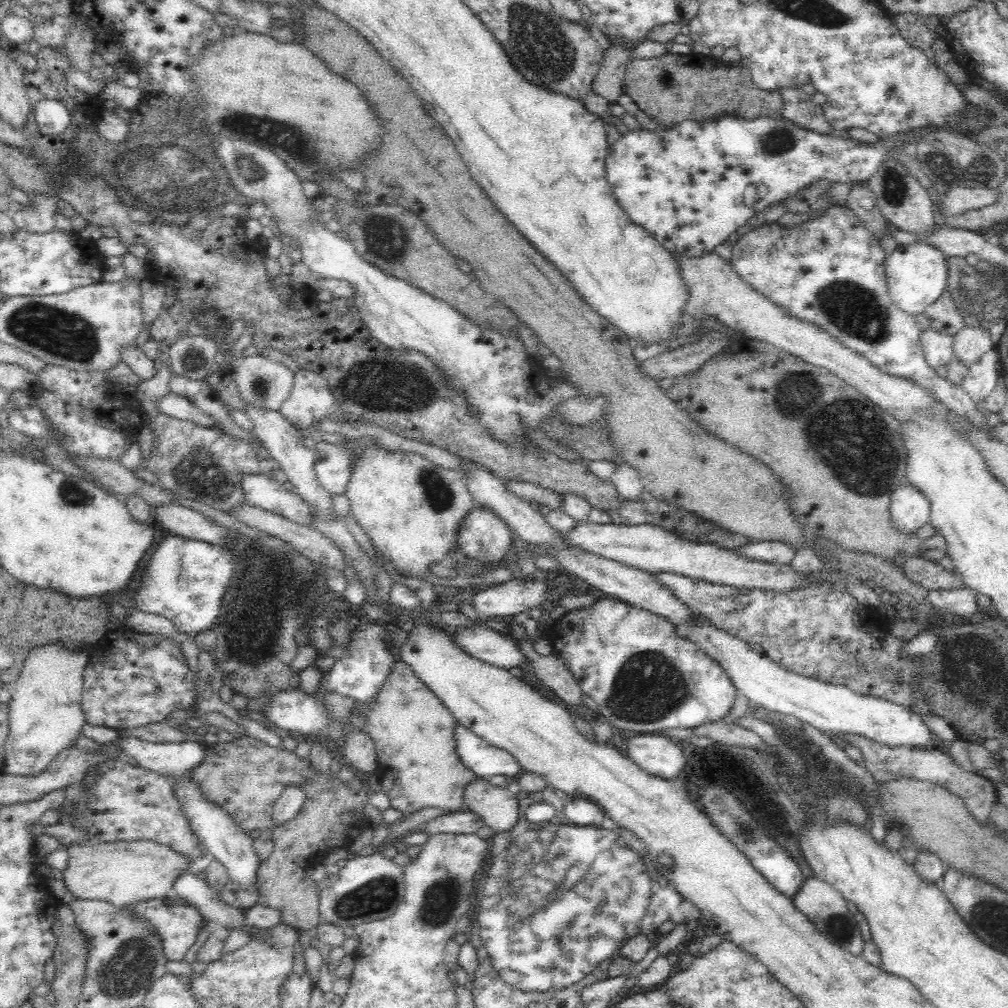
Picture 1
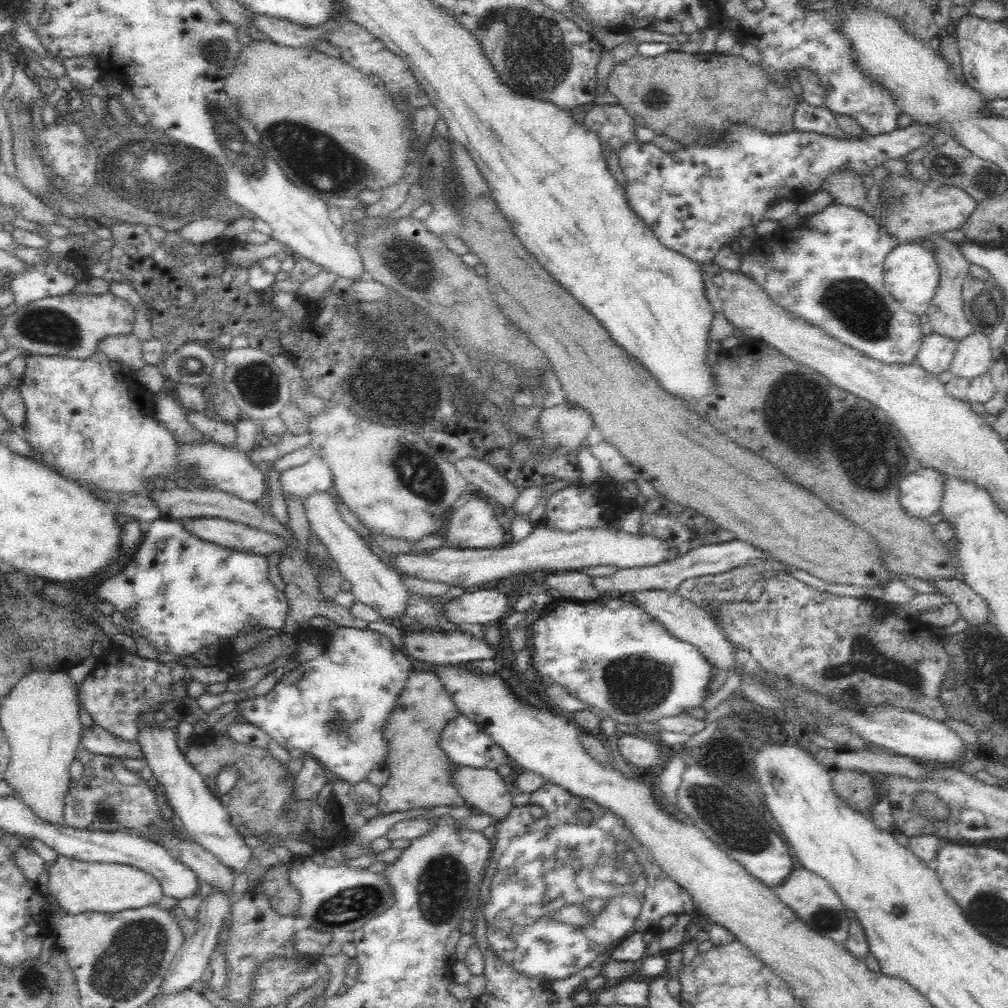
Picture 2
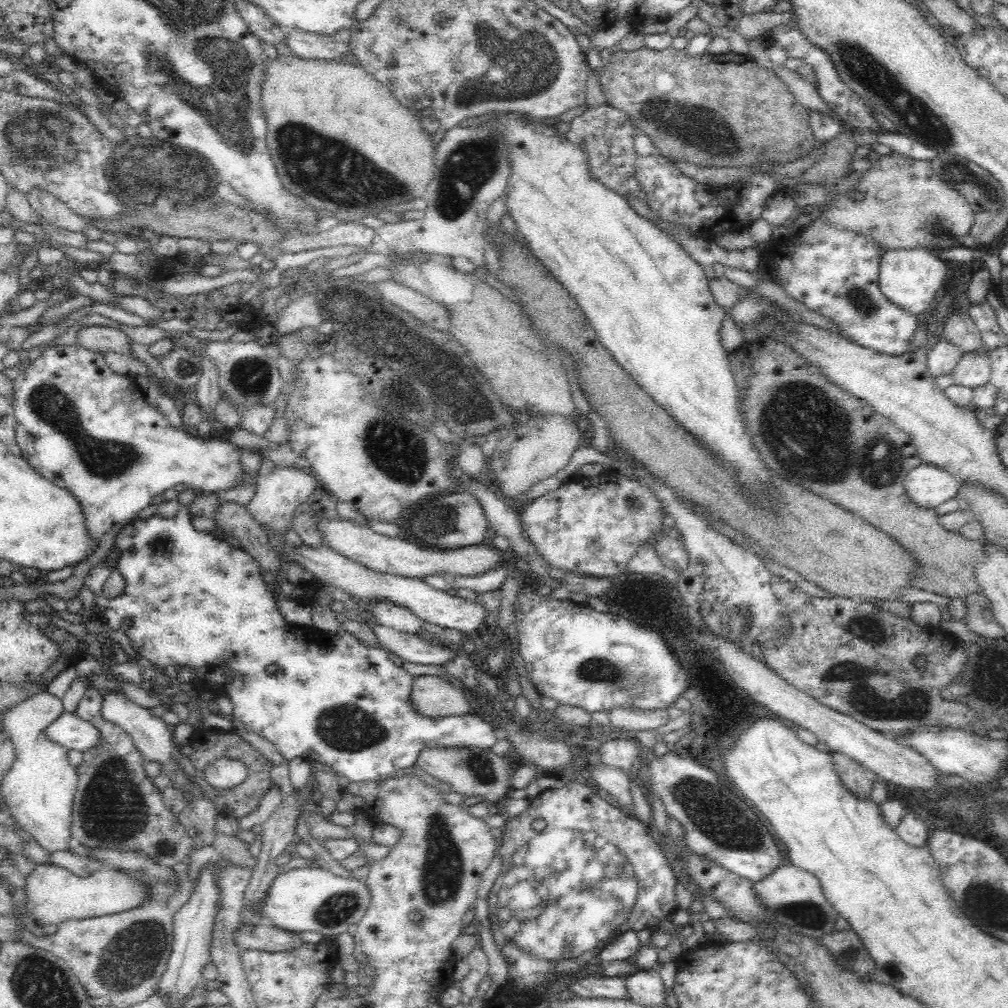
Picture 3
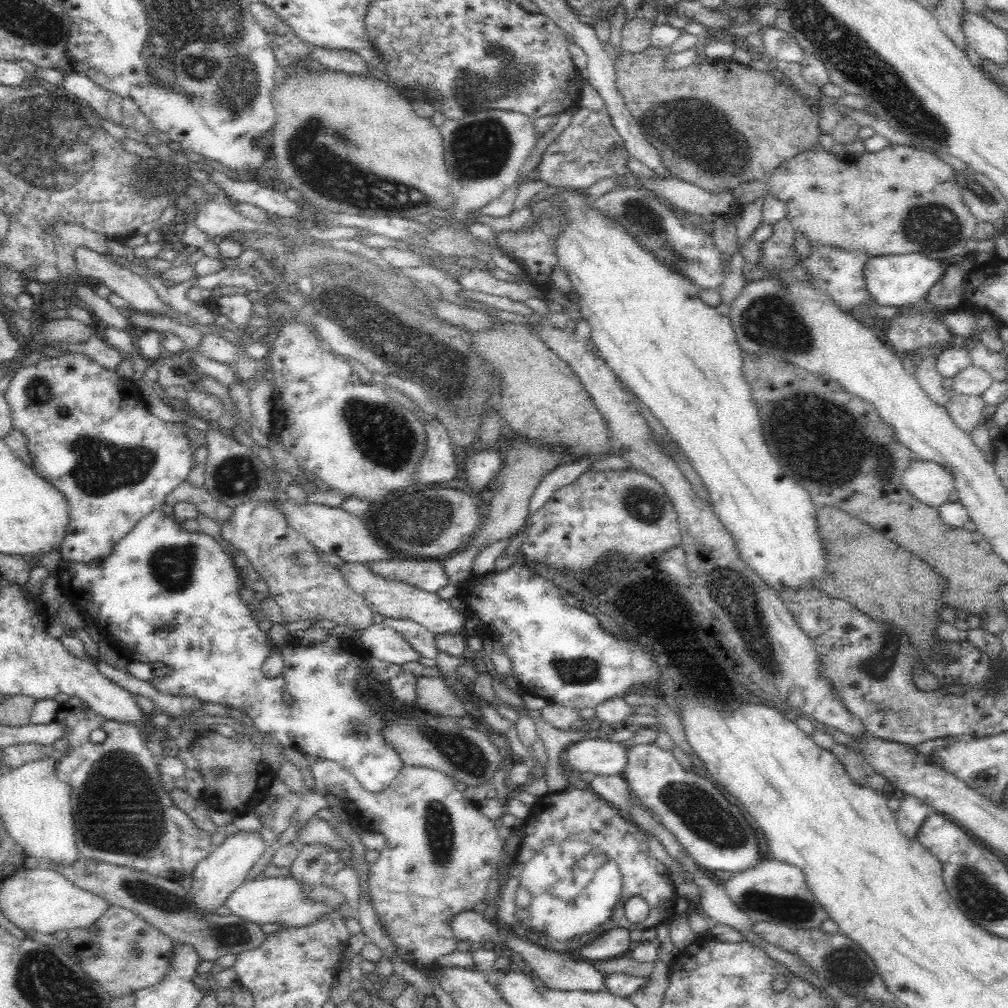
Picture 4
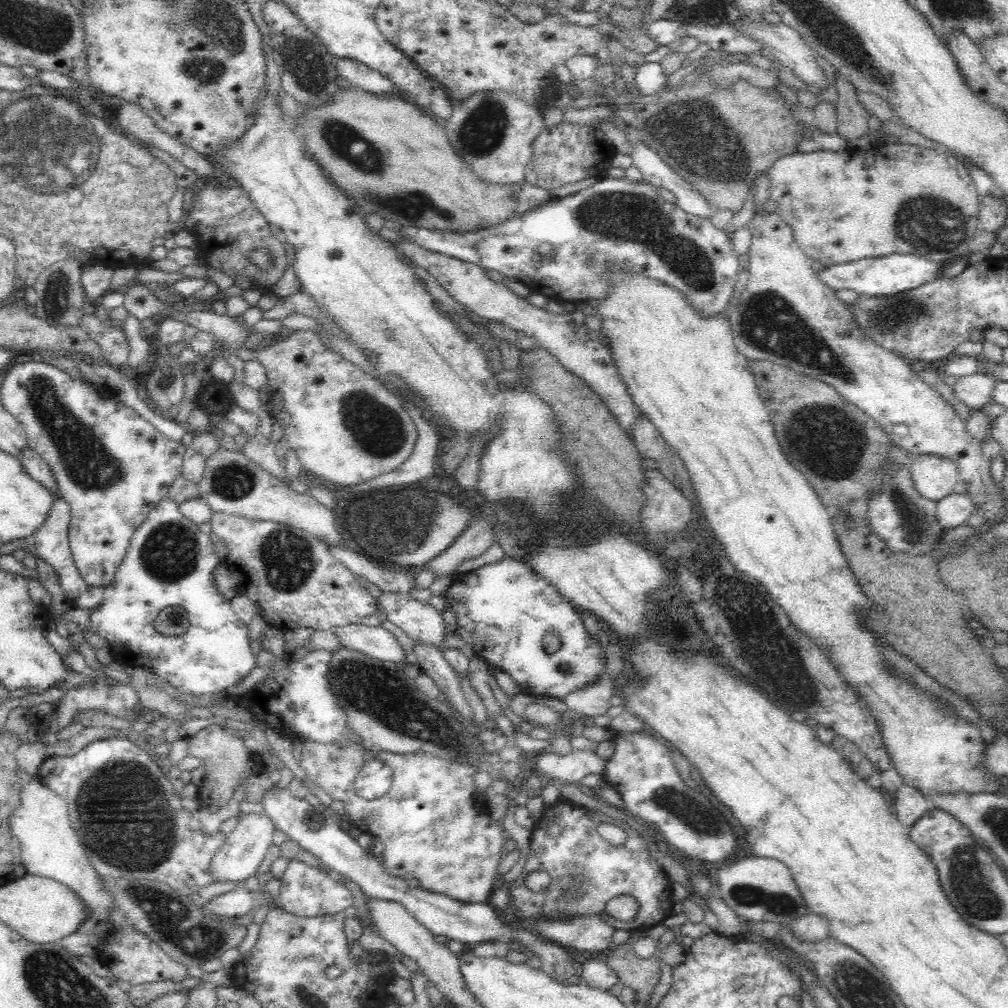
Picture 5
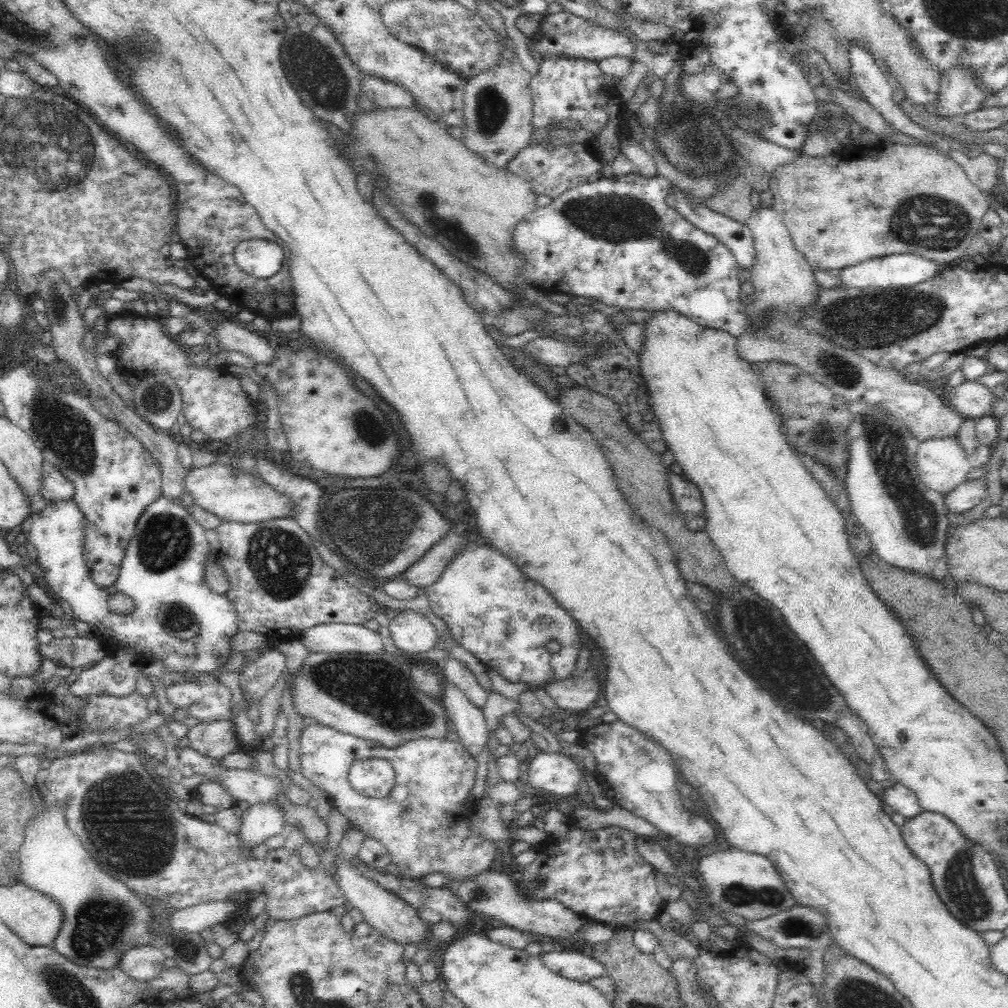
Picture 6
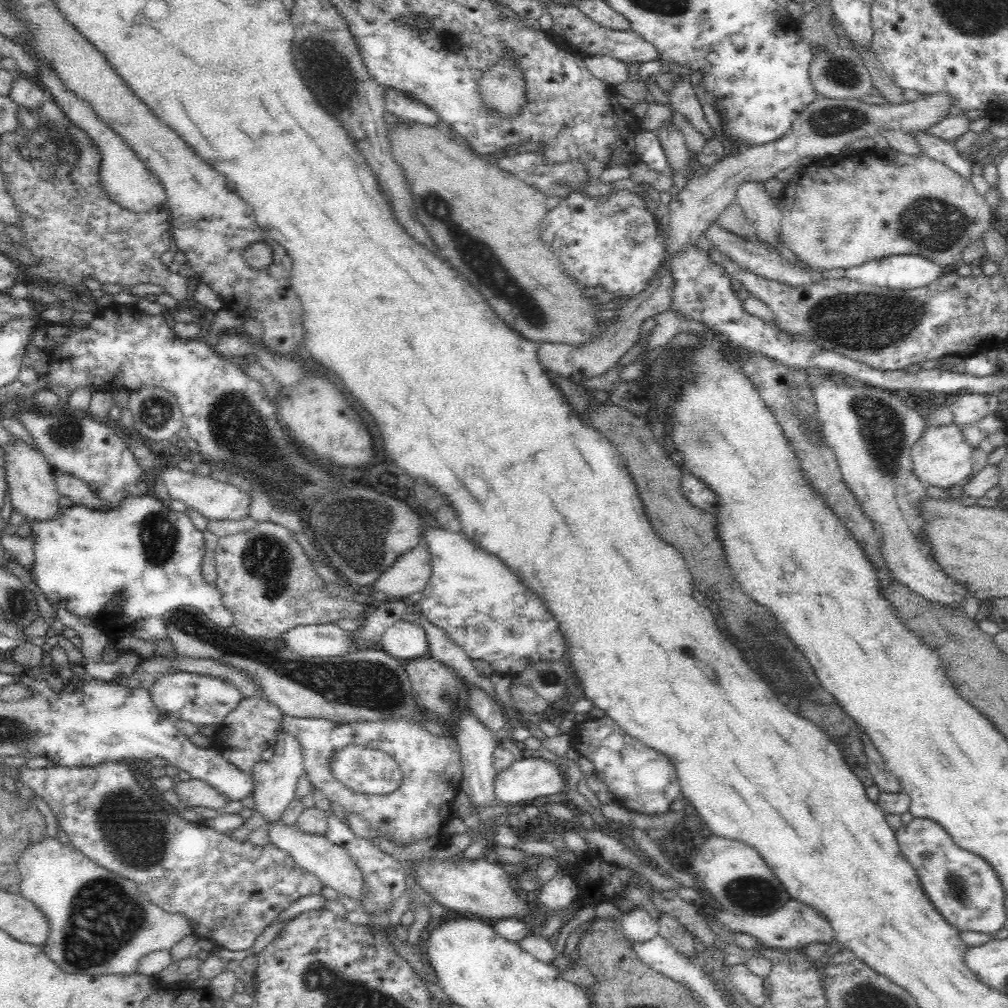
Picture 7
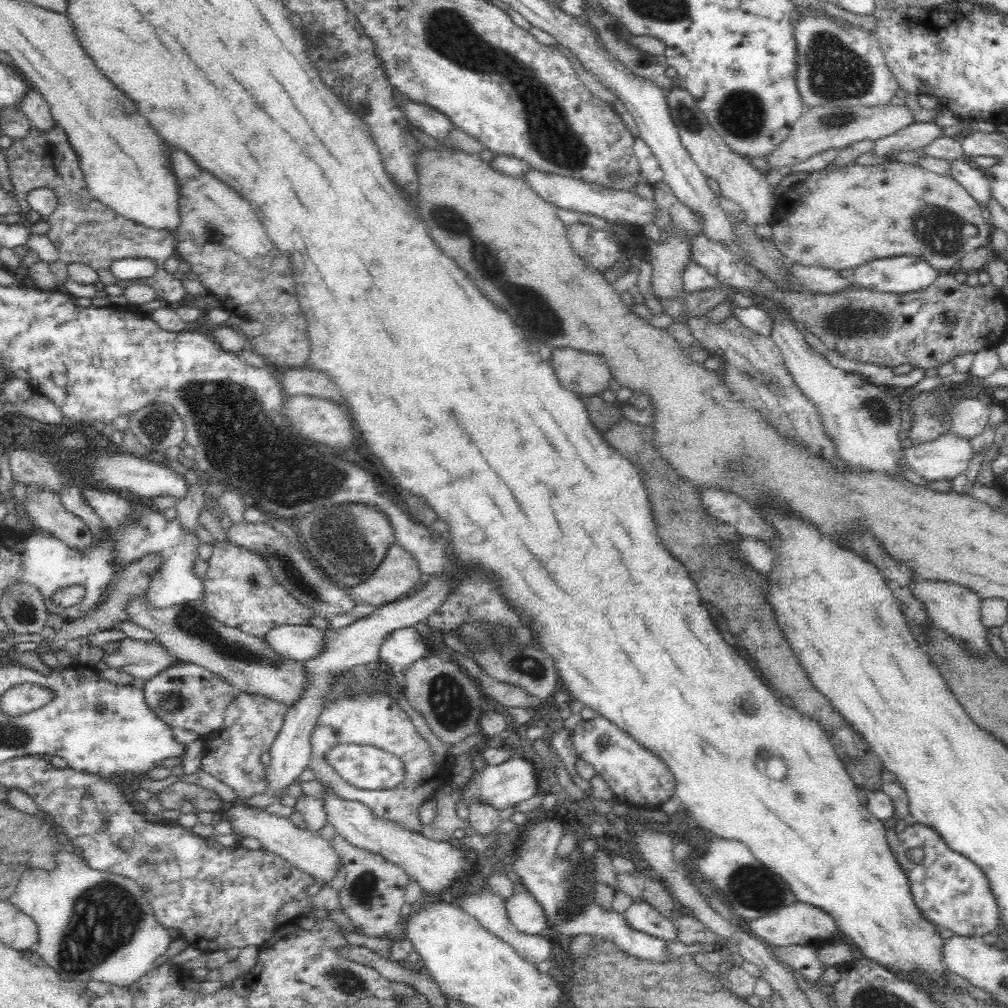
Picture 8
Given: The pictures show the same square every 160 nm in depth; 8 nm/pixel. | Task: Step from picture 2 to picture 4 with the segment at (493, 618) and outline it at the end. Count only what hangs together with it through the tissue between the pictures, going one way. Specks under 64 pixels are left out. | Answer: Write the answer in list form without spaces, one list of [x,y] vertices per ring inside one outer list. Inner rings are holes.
[[[361,562],[348,563],[338,569],[354,592],[364,598],[374,613],[396,620],[412,620],[434,636],[461,633],[469,628],[469,618],[460,616],[456,610],[450,607],[448,601],[437,596],[435,592],[426,592],[406,583],[386,580],[370,573],[370,569]]]

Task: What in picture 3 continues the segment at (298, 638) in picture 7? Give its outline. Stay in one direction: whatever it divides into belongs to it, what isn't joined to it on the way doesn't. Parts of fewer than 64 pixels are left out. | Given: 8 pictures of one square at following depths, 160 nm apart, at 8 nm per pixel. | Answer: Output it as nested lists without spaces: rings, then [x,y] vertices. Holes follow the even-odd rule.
[[[374,624],[371,628],[378,640],[377,647],[388,655],[400,657],[404,662],[414,662],[416,665],[443,665],[450,658],[463,654],[459,648],[446,645],[432,646],[414,634],[399,632],[394,628]]]

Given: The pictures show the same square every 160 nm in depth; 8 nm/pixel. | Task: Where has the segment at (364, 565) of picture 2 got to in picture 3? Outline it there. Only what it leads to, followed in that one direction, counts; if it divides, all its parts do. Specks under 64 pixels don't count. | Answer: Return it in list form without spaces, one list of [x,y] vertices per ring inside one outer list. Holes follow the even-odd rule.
[[[376,602],[376,604],[372,604],[372,612],[378,619],[378,625],[394,628],[399,632],[418,636],[424,629],[424,624],[412,612],[394,604]]]

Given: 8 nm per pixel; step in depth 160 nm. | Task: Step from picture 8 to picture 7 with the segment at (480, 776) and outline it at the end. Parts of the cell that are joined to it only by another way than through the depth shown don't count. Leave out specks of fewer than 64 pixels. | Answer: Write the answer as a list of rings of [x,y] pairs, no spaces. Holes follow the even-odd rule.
[[[515,758],[508,768],[502,768],[496,772],[494,780],[495,798],[508,805],[514,805],[528,801],[533,801],[539,796],[550,796],[562,790],[564,776],[560,775],[560,770],[552,765],[550,761],[542,758]]]

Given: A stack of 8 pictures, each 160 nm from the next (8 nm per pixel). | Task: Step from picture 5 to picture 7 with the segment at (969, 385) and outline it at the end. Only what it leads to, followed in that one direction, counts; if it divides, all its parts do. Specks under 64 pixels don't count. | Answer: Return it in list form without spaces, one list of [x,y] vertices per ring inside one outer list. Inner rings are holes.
[[[978,393],[961,394],[950,405],[952,422],[962,430],[966,425],[982,420],[988,412],[986,395]]]

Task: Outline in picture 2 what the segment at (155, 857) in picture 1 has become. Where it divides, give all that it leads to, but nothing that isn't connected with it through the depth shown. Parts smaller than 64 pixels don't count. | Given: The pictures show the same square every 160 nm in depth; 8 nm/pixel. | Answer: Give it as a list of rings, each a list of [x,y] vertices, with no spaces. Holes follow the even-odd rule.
[[[58,855],[48,869],[50,878],[47,896],[54,897],[57,908],[68,914],[120,912],[156,904],[162,897],[162,887],[154,876],[128,865],[91,863]]]

